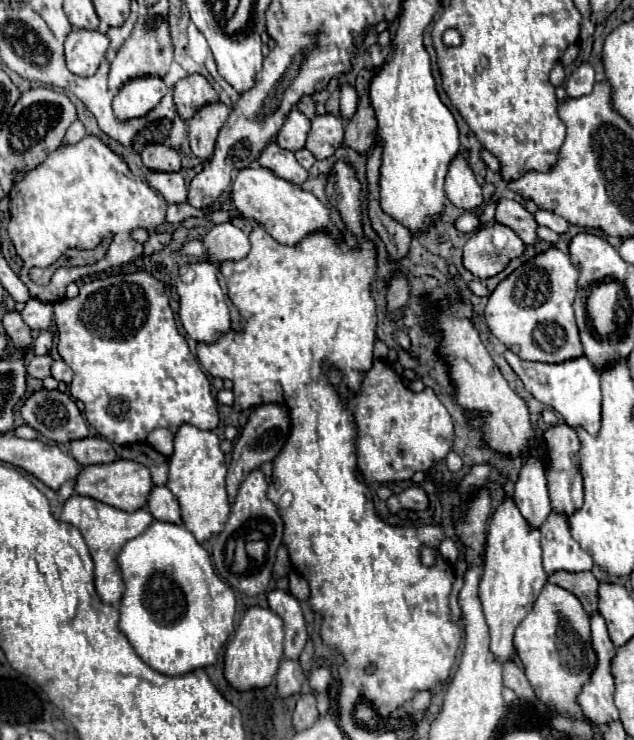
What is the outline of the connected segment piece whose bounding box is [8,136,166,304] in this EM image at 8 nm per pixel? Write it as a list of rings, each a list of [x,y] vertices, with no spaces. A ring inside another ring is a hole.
[[[84,136],[76,144],[62,144],[58,150],[48,154],[40,166],[24,172],[22,180],[12,186],[8,234],[24,262],[20,278],[30,288],[32,298],[54,304],[64,300],[70,282],[142,256],[144,248],[130,238],[130,232],[140,226],[156,230],[164,218],[164,198],[142,178],[132,176],[124,158],[110,150],[98,136]],[[108,236],[112,236],[110,246],[98,264],[58,268],[48,286],[38,286],[28,278],[32,266],[48,268],[68,248],[94,250]]]

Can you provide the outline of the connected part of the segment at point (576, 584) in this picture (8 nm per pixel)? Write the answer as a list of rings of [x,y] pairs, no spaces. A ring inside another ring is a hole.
[[[558,570],[556,574],[548,576],[548,582],[570,590],[582,602],[582,606],[588,614],[596,612],[596,606],[598,606],[598,580],[594,578],[594,574],[590,570],[580,572],[580,574],[568,574],[566,570]]]

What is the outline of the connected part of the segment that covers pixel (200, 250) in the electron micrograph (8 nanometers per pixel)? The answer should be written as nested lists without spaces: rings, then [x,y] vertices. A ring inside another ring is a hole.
[[[192,240],[192,242],[186,242],[182,248],[180,248],[180,254],[186,254],[186,256],[196,256],[196,258],[204,258],[206,250],[202,246],[200,240]]]

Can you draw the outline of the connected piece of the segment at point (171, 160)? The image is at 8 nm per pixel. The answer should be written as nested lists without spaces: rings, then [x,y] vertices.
[[[146,144],[142,148],[142,162],[146,168],[160,170],[160,172],[178,172],[180,170],[178,152],[166,144]]]

